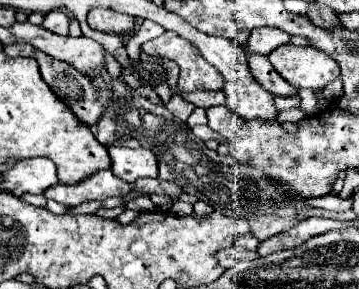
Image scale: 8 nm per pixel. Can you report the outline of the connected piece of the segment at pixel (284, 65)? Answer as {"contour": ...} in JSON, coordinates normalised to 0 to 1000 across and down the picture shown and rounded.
{"contour":[[[794,152],[749,187],[766,242],[822,304],[894,311],[944,270],[944,228],[928,201],[872,159]]]}

